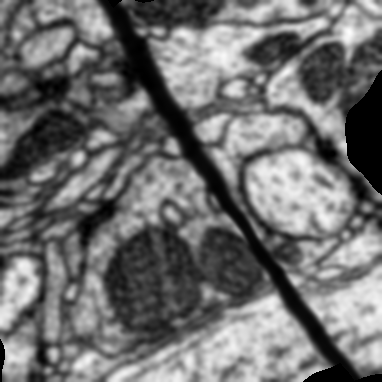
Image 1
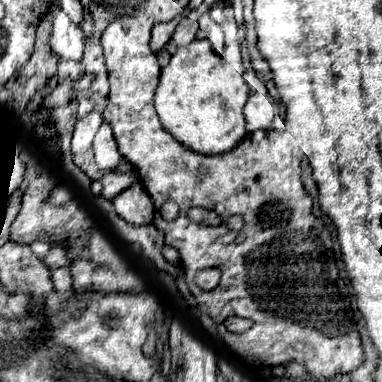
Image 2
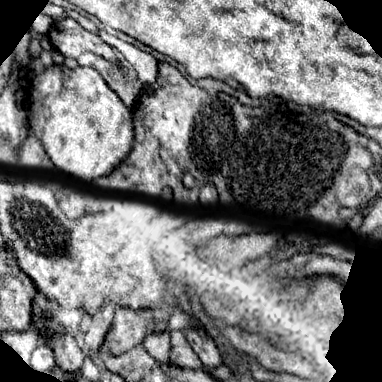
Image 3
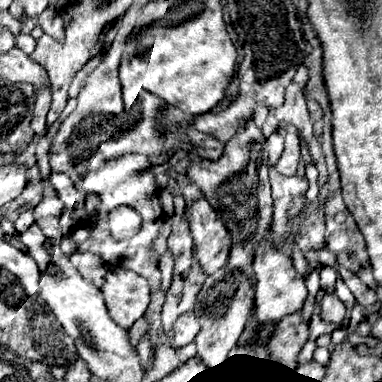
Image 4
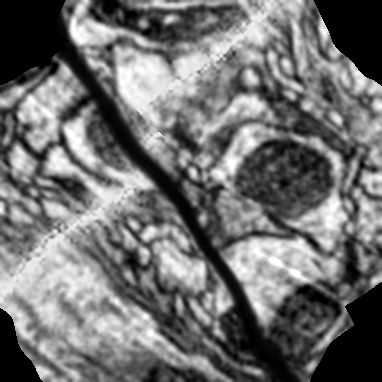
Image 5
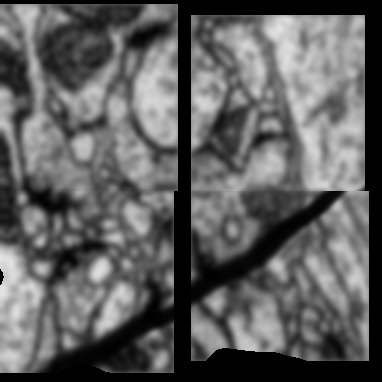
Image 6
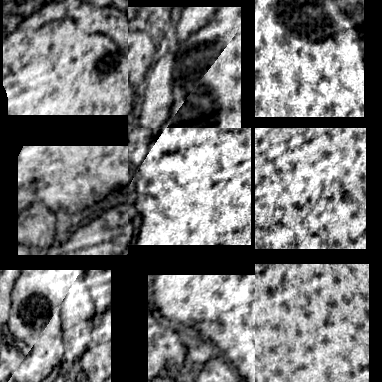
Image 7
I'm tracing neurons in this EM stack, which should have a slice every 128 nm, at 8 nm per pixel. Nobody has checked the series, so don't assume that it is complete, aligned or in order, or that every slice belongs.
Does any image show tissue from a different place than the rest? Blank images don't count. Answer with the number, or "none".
7

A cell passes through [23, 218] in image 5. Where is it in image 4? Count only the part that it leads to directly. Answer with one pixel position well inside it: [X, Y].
[364, 296]

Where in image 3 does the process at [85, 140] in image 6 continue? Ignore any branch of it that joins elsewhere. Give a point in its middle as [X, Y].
[73, 206]

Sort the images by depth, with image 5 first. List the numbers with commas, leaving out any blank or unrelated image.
5, 4, 6, 1, 3, 2

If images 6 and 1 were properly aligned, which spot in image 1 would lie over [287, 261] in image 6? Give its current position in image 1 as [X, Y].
[105, 323]

